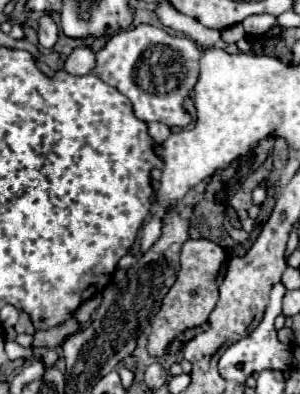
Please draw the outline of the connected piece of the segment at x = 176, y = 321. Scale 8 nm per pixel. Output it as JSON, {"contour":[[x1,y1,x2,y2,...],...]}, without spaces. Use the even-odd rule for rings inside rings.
{"contour":[[199,238,199,240,187,240,181,250,181,270,177,274,175,284,163,298,161,310,151,320,151,334,149,334,149,354,151,356,163,356,165,348,173,338,177,338,183,330,201,326,209,312,215,308,219,300,219,284,227,272,229,254,219,244]]}

